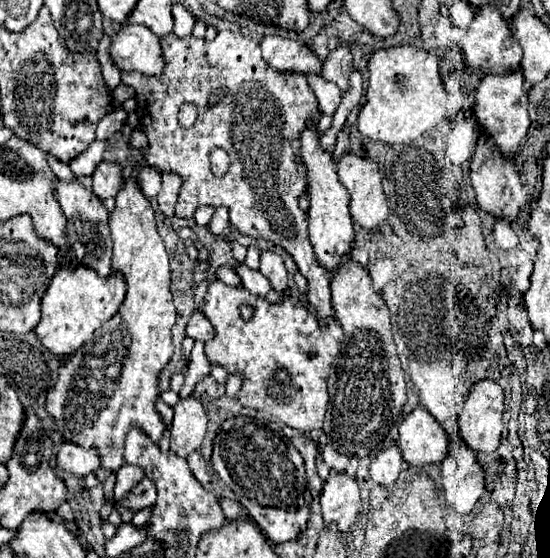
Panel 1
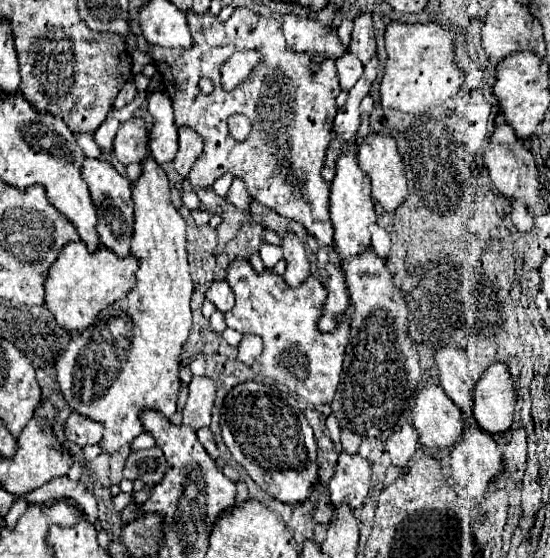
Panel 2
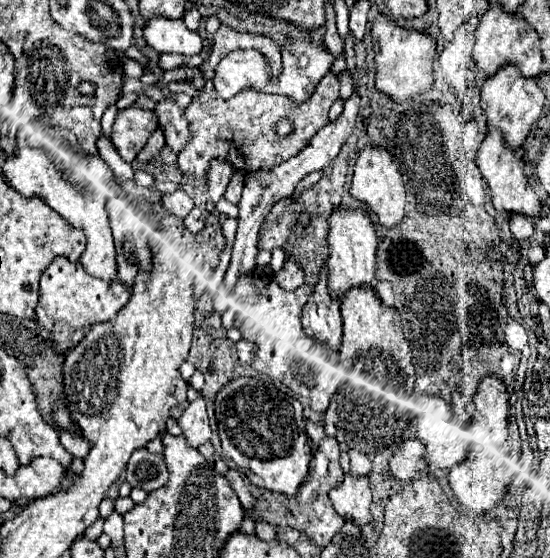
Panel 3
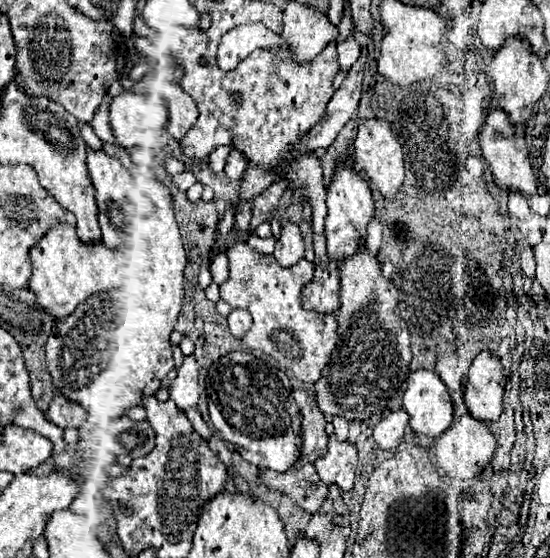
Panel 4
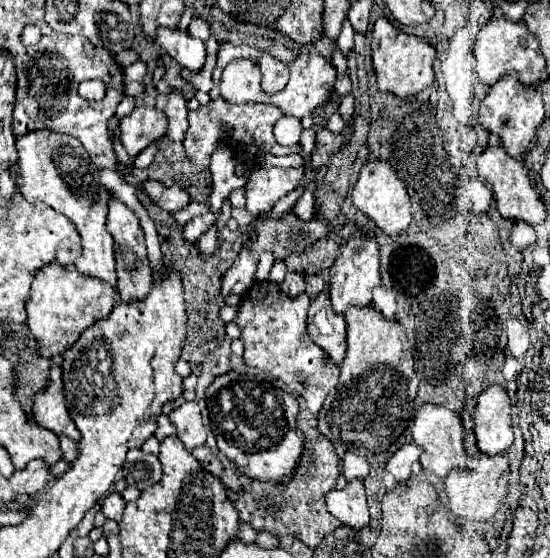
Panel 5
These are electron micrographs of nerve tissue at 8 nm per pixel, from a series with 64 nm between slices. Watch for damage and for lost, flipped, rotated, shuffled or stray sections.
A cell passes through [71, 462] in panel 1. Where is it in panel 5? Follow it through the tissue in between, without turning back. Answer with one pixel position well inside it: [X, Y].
[70, 452]

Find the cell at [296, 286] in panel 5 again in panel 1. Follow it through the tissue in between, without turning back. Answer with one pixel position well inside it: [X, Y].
[272, 267]

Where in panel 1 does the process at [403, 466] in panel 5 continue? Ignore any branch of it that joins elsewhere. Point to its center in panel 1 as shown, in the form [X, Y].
[386, 470]

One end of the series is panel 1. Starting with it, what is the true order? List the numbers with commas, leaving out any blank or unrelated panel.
1, 2, 4, 3, 5

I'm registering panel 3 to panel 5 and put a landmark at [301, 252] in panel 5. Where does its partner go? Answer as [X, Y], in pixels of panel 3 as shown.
[297, 249]

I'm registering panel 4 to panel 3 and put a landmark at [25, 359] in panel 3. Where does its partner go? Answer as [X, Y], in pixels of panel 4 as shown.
[11, 334]

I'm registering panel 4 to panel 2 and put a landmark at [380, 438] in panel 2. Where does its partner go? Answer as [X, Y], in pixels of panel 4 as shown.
[370, 415]

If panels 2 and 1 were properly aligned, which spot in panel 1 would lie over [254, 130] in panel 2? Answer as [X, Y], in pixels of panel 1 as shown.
[235, 160]

